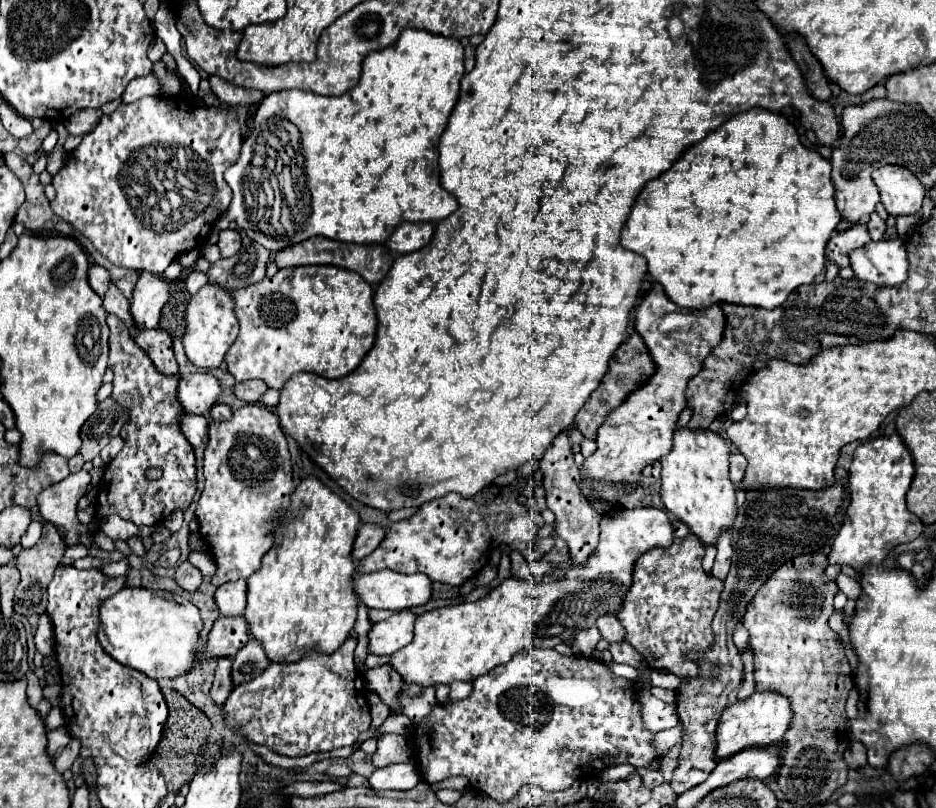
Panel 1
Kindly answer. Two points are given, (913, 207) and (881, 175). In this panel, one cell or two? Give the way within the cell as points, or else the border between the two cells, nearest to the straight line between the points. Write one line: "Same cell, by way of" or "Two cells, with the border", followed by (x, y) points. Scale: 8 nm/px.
Same cell, by way of (912, 208)

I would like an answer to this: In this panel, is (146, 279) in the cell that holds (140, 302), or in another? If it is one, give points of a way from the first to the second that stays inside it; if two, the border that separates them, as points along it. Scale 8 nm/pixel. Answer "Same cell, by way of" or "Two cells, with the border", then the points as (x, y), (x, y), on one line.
Same cell, by way of (145, 291)

